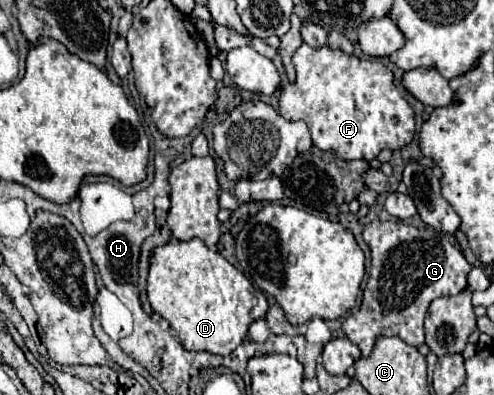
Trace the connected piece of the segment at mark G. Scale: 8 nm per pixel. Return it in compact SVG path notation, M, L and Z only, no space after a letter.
M377 219L377 221L369 223L369 225L363 229L363 239L365 239L365 243L367 243L369 249L371 249L371 271L369 271L367 287L365 287L365 293L363 293L363 307L359 307L357 313L353 313L351 317L347 317L347 319L343 321L343 331L345 331L347 339L353 341L353 343L361 349L361 355L363 355L363 357L367 357L367 355L371 353L373 343L375 343L375 339L377 339L379 335L387 335L387 337L399 335L405 343L419 347L419 345L425 341L425 335L423 335L423 319L425 319L425 313L427 313L429 303L431 303L435 297L445 297L445 295L457 295L457 293L461 293L461 291L467 287L467 273L471 271L471 265L465 261L463 253L461 253L457 247L453 247L453 245L449 243L449 239L447 239L445 235L441 235L441 233L437 233L437 231L433 231L433 229L417 229L417 227L413 227L413 225L405 225L403 221L379 221L379 219Z

